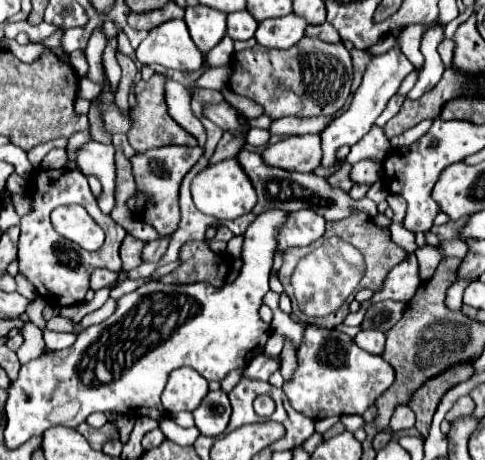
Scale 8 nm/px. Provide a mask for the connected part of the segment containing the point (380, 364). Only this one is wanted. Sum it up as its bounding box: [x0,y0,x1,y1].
[283,326,395,418]

